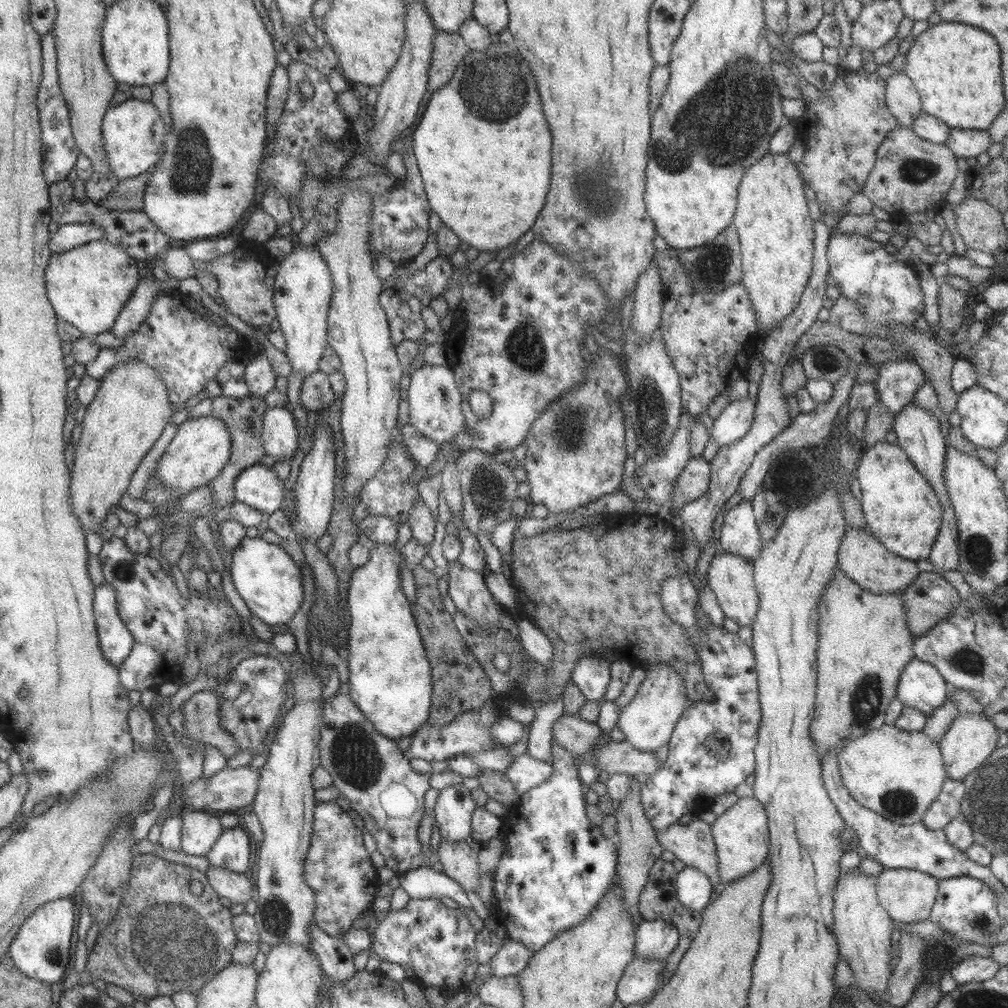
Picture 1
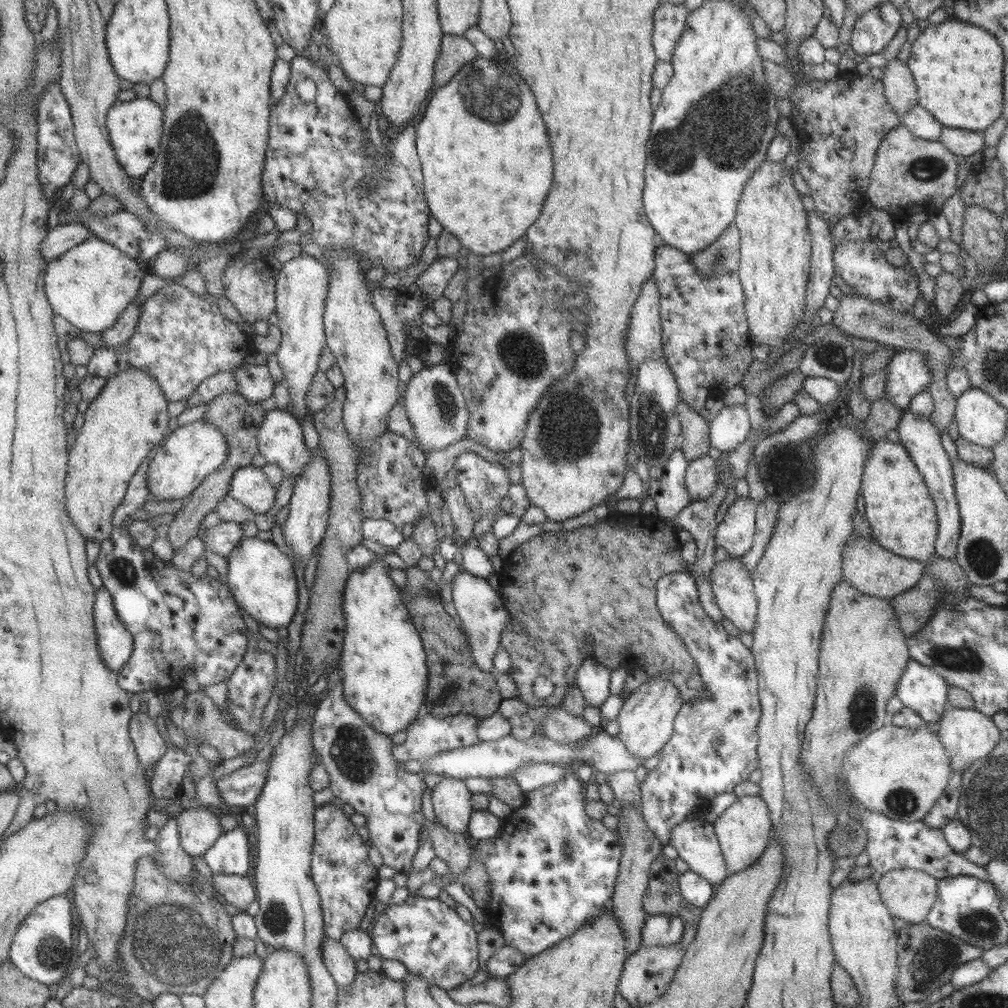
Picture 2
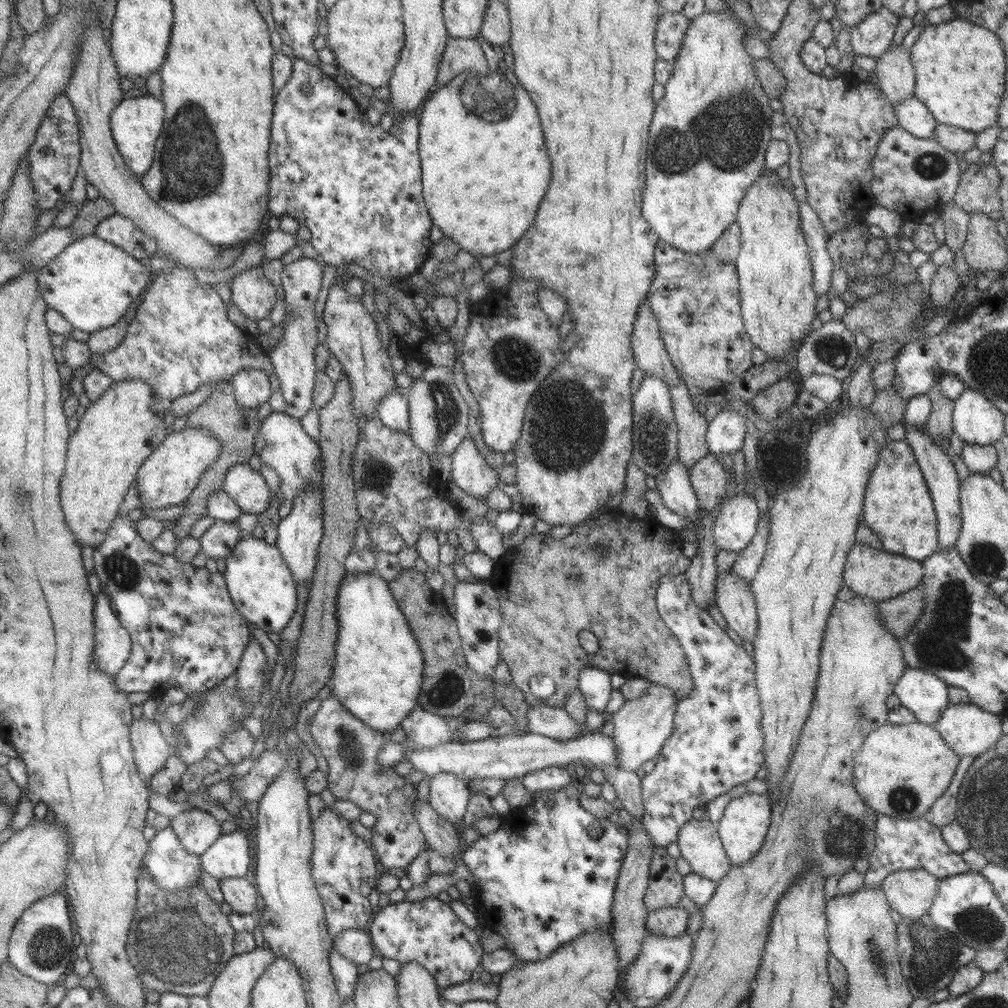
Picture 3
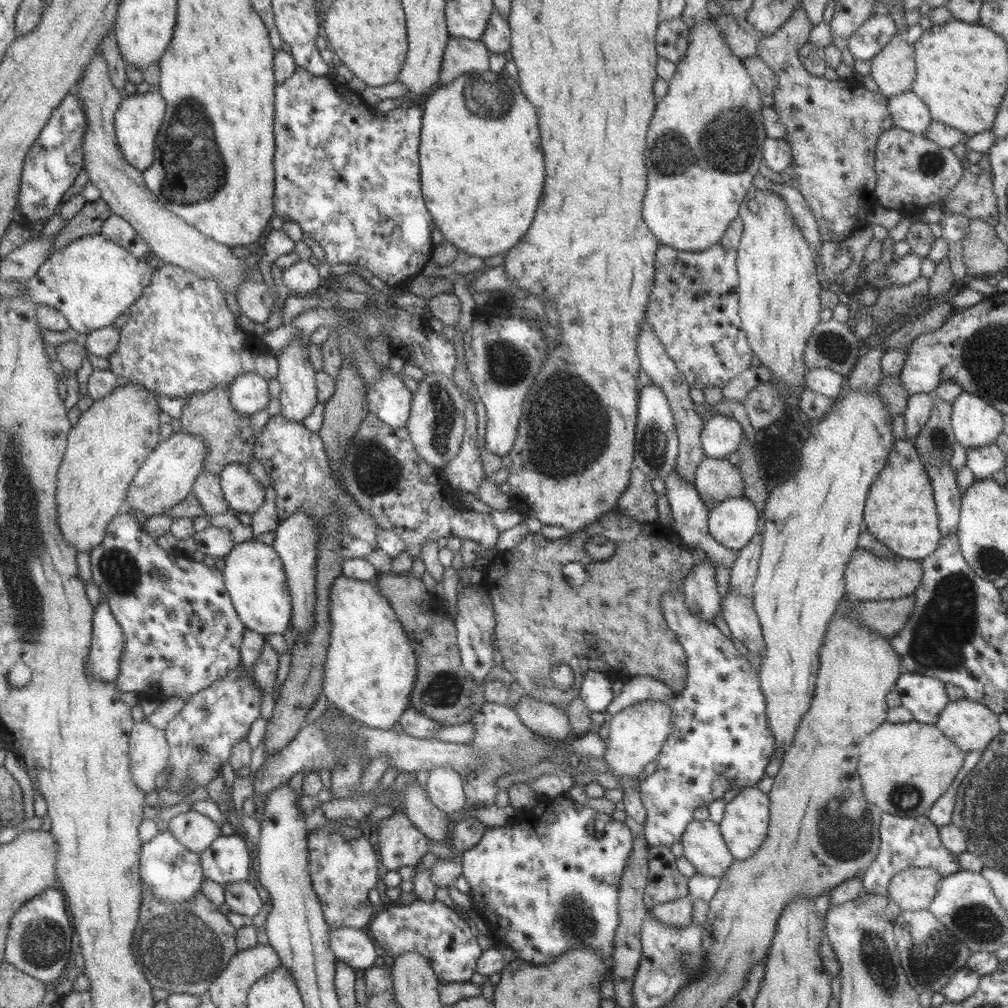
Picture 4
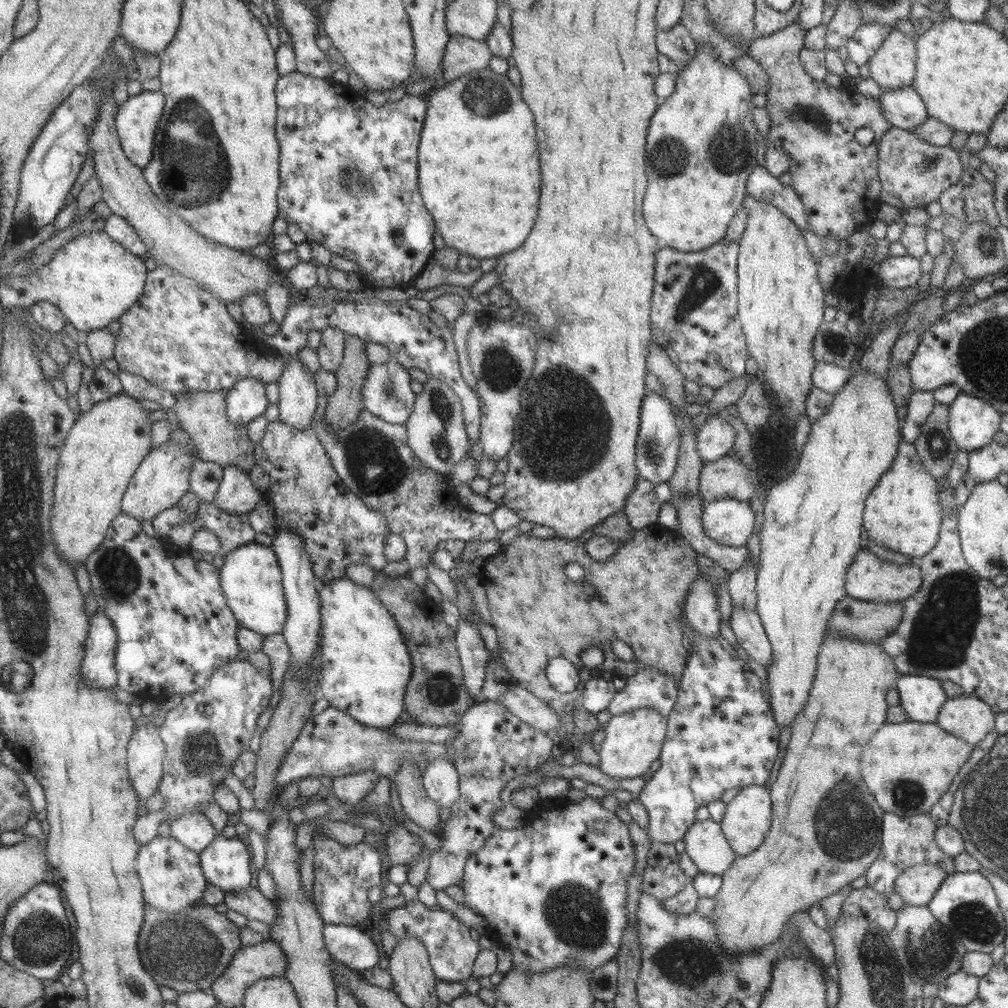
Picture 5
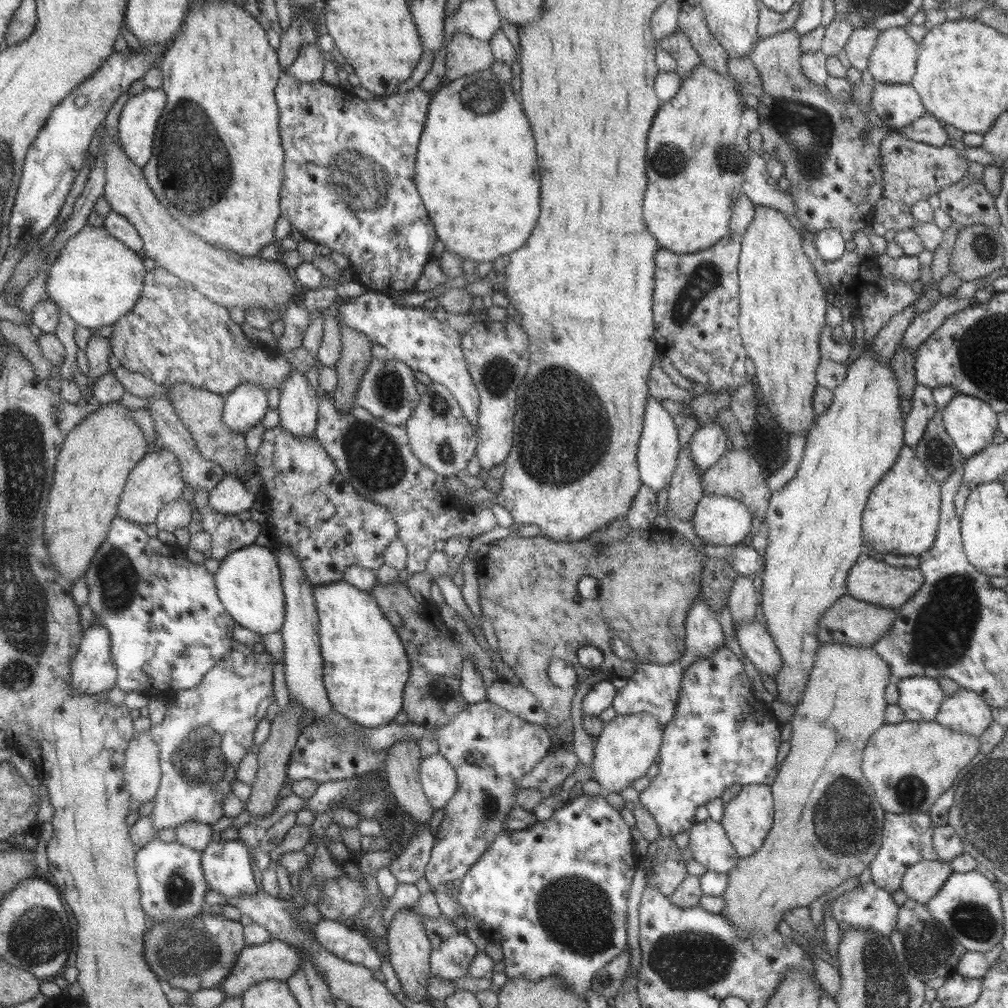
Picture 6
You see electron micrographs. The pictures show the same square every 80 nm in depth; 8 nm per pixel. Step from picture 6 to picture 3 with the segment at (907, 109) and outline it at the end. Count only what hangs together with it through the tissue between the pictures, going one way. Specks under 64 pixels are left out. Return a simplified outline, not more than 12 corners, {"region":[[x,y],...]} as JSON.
{"region":[[914,97],[895,104],[897,125],[917,138],[938,123]]}

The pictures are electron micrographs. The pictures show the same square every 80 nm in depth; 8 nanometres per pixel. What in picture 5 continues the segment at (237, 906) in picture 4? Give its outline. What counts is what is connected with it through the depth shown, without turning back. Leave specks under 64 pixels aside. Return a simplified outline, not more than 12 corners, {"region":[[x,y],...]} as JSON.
{"region":[[254,887],[225,891],[223,904],[269,928],[275,900]]}

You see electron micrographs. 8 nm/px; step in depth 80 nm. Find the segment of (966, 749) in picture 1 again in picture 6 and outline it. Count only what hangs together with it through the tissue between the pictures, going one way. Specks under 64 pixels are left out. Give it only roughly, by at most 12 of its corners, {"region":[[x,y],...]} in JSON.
{"region":[[962,688],[941,701],[934,721],[979,737],[991,708]]}

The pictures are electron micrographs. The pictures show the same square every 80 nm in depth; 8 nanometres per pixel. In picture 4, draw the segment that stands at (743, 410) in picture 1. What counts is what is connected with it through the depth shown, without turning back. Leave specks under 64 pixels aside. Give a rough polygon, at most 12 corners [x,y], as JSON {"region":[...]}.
{"region":[[717,414],[704,423],[699,444],[723,459],[739,448],[737,420]]}

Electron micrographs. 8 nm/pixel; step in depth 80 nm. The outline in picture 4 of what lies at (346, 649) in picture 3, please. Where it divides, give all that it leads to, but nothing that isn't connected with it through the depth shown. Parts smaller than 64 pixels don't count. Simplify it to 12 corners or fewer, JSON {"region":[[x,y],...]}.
{"region":[[377,583],[329,591],[322,693],[389,730],[416,654]]}

